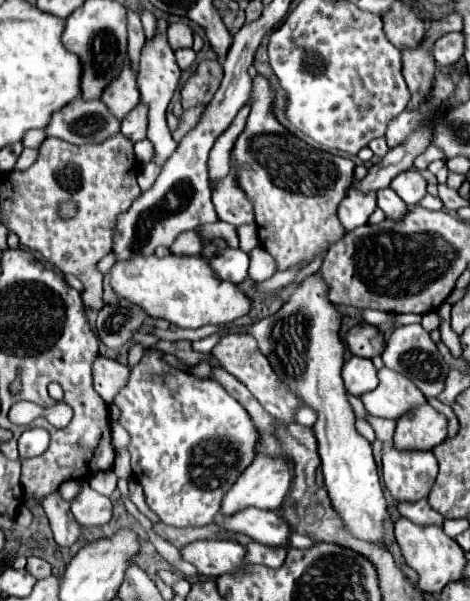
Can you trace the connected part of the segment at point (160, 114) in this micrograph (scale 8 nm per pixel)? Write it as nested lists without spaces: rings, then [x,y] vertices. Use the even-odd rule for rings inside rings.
[[[161,19],[159,21],[159,35],[149,41],[147,39],[147,45],[143,49],[143,55],[141,55],[141,67],[139,67],[139,73],[137,73],[137,87],[139,87],[139,93],[141,93],[141,103],[147,105],[147,117],[149,117],[149,127],[147,127],[147,139],[153,143],[153,149],[155,149],[155,155],[153,155],[153,163],[155,165],[165,165],[167,159],[171,157],[171,153],[177,149],[177,143],[173,141],[171,137],[171,131],[167,127],[167,119],[165,119],[165,111],[167,111],[167,105],[173,97],[173,91],[179,83],[179,77],[181,77],[181,69],[177,67],[175,63],[175,55],[165,39],[165,31],[167,31],[167,23]]]

